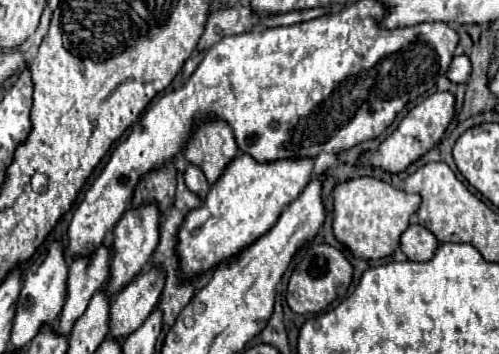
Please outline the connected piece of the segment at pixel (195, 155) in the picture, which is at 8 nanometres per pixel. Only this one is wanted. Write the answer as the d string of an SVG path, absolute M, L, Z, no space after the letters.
M207 120L193 130L193 136L183 152L187 162L199 166L209 184L215 184L225 168L237 158L239 148L233 132L225 122Z

